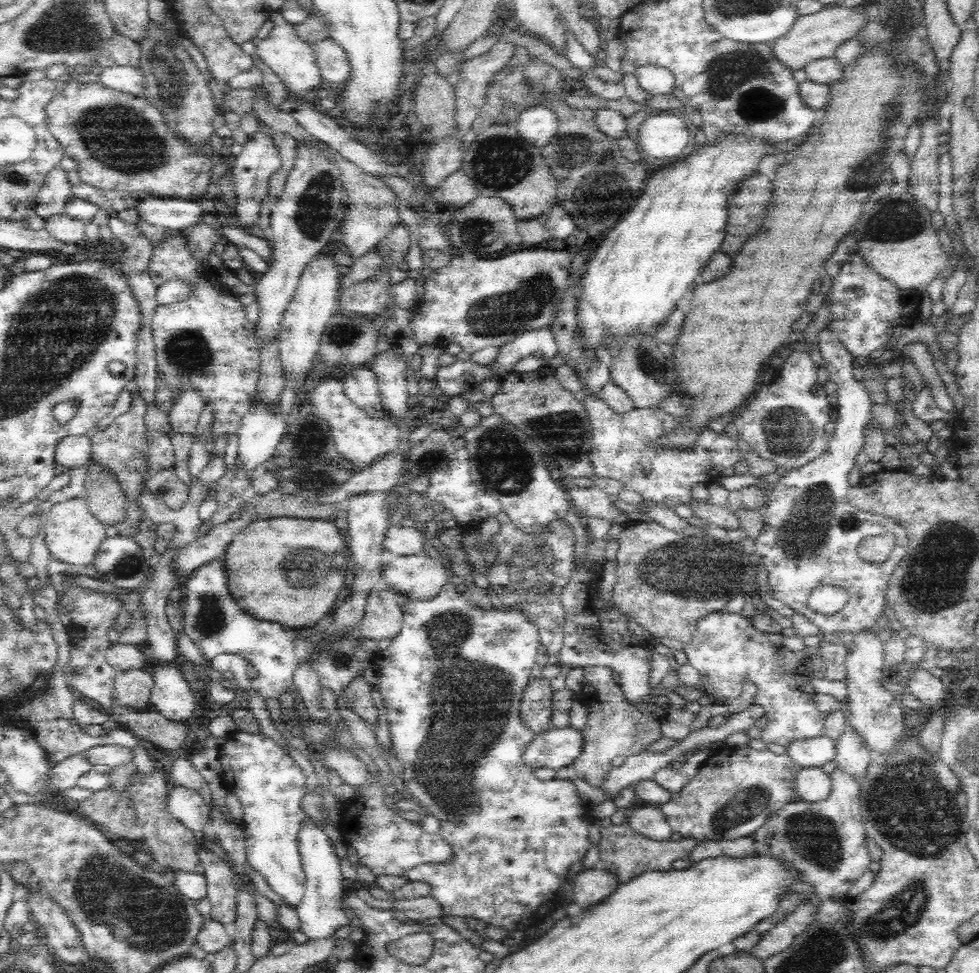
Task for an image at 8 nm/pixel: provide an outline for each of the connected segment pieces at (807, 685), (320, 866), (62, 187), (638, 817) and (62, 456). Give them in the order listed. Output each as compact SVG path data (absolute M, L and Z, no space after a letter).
M723 610L722 612L717 611L711 614L706 614L696 625L696 630L694 632L692 642L690 642L690 645L683 646L684 653L686 654L686 657L688 657L688 663L691 664L692 667L694 667L700 674L701 674L701 690L704 692L704 695L708 697L710 704L730 704L732 700L734 700L736 697L739 697L742 692L742 686L744 686L744 683L746 681L752 682L754 686L756 686L757 690L755 693L755 704L762 706L765 711L766 715L766 727L760 732L761 739L766 742L767 744L779 744L780 746L784 746L784 748L788 748L791 745L791 742L794 742L795 740L806 740L811 738L818 738L819 736L824 735L825 731L825 721L826 721L826 714L822 710L817 710L816 704L814 702L814 696L815 691L812 687L812 684L810 683L810 680L814 678L817 675L822 675L822 664L824 664L824 661L822 661L823 657L821 656L821 649L819 650L813 650L812 648L807 648L806 650L802 650L802 652L791 652L790 650L787 650L785 646L782 644L779 646L772 646L770 644L770 640L768 639L768 634L764 632L760 632L752 623L752 620L744 618L741 616L741 614L731 614L727 610Z
M304 816L302 824L300 824L300 830L296 834L296 840L298 843L298 853L300 853L302 871L306 877L307 883L302 902L297 906L297 914L301 922L301 931L308 936L309 940L316 940L316 938L328 938L330 934L334 934L334 931L341 929L343 926L349 925L350 921L344 915L342 911L342 896L346 895L343 887L343 876L340 873L341 866L339 859L334 849L332 849L331 841L328 835L324 832L321 826L317 824L318 820Z
M61 164L48 172L42 188L35 196L35 212L38 216L47 219L49 216L65 212L66 196L71 195L67 173Z
M661 805L629 807L618 811L624 815L624 825L628 825L635 833L660 842L670 839L673 830Z
M69 436L63 438L55 449L55 464L70 470L86 466L91 462L90 436Z

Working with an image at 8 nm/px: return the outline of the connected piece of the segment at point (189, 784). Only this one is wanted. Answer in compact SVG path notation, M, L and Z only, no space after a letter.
M177 757L171 768L171 786L183 786L195 790L202 797L204 805L208 807L208 823L211 823L211 810L213 809L213 798L208 781L194 768L189 757Z

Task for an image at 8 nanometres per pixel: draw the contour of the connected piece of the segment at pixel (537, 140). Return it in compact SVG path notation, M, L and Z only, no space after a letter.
M546 105L532 106L520 111L515 122L516 132L523 141L540 150L550 144L558 126L557 115Z

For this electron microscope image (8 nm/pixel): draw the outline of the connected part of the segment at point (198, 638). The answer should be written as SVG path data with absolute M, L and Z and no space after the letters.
M225 557L216 558L216 560L210 560L204 563L202 566L198 566L197 570L194 570L182 583L185 586L182 588L182 599L180 601L180 608L182 613L182 632L194 643L194 645L200 651L200 654L206 659L209 666L212 665L213 660L218 655L222 654L236 654L248 661L248 663L253 666L256 670L256 677L250 678L250 688L254 691L260 698L264 698L264 700L268 700L268 698L279 699L284 692L291 691L293 688L293 678L295 677L296 669L301 664L302 660L298 659L294 653L296 640L295 640L295 631L286 629L286 627L281 626L276 622L266 622L263 619L253 618L251 615L246 614L246 612L242 611L242 608L238 606L238 602L234 599L234 596L230 595L230 579L228 579L228 568L225 565Z

